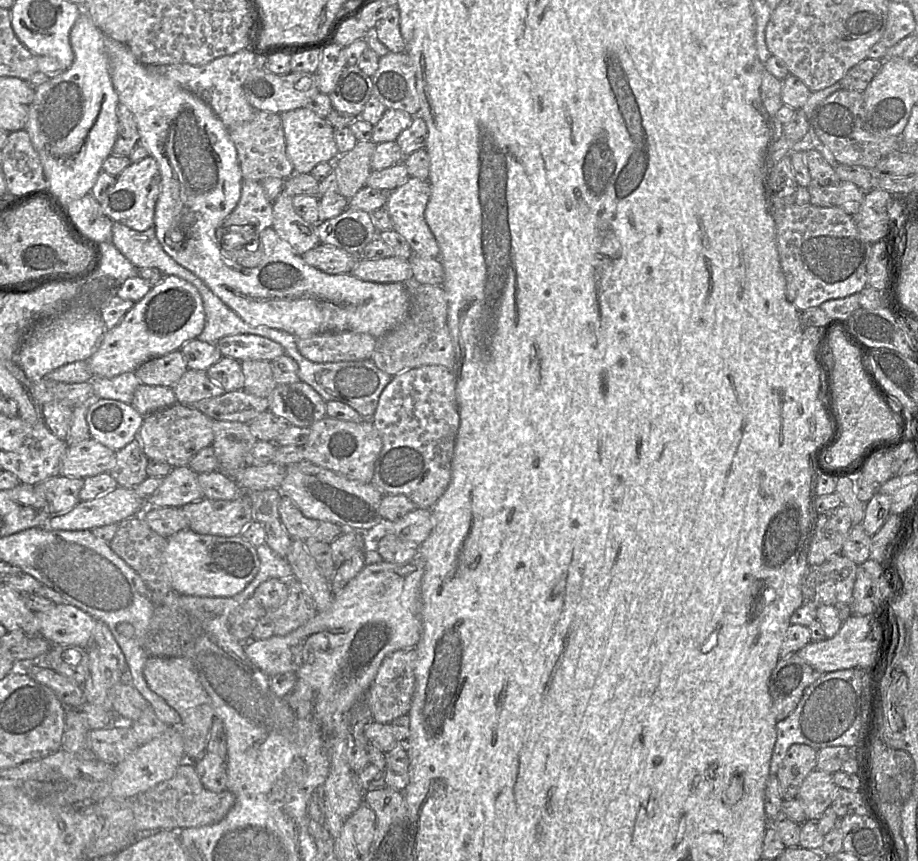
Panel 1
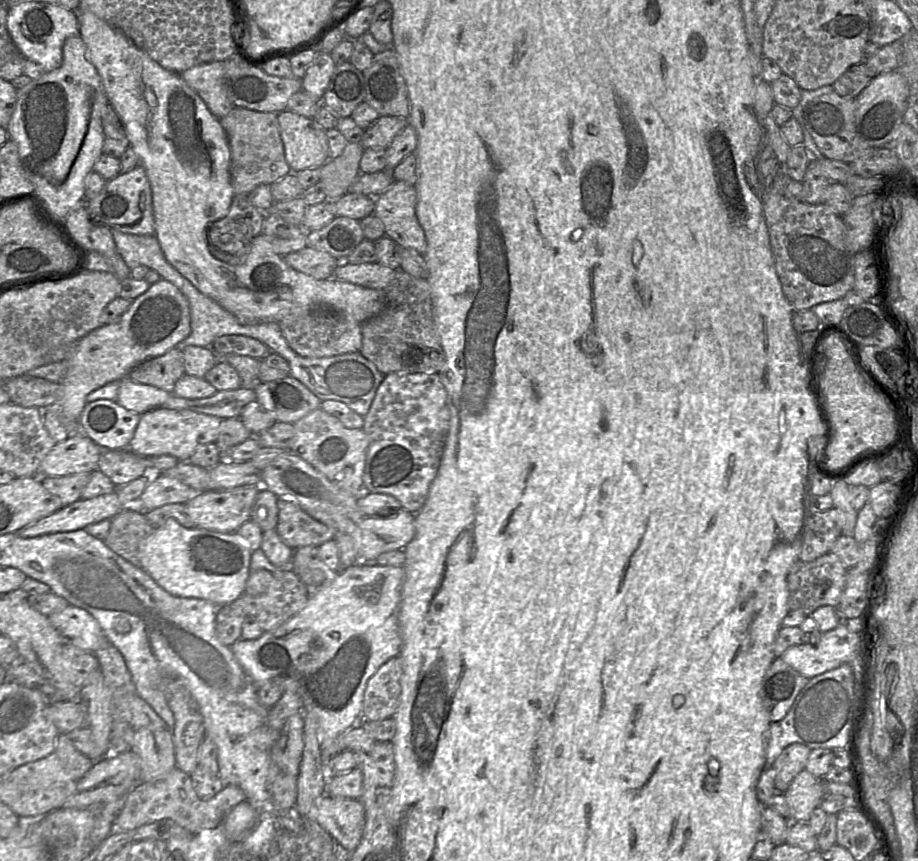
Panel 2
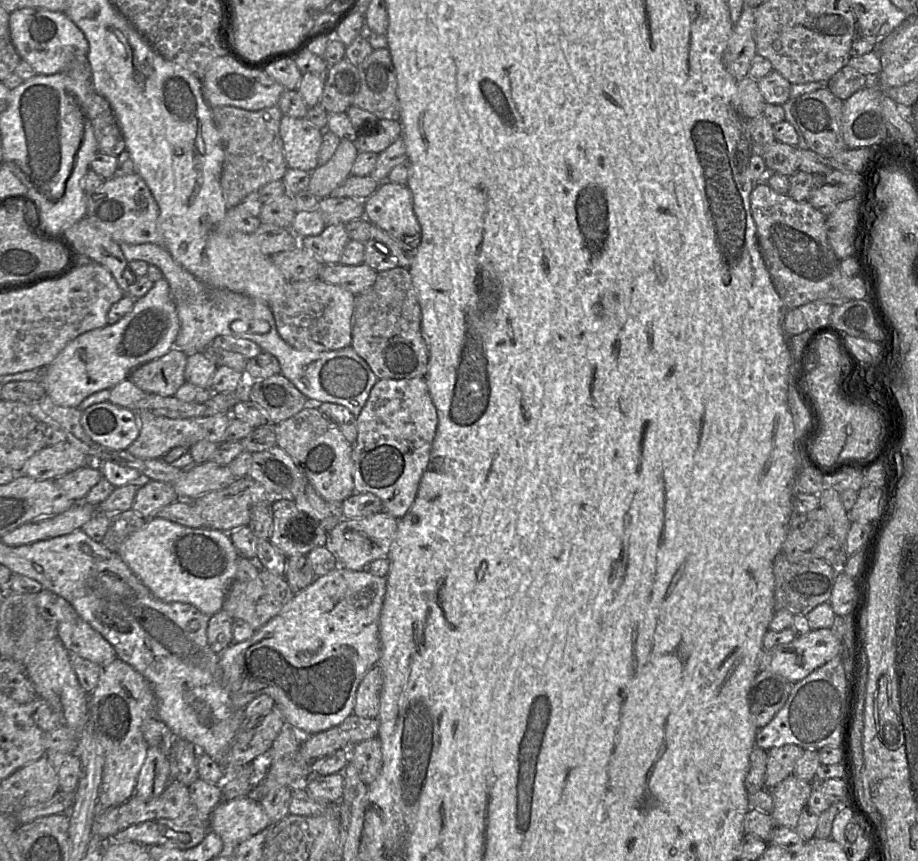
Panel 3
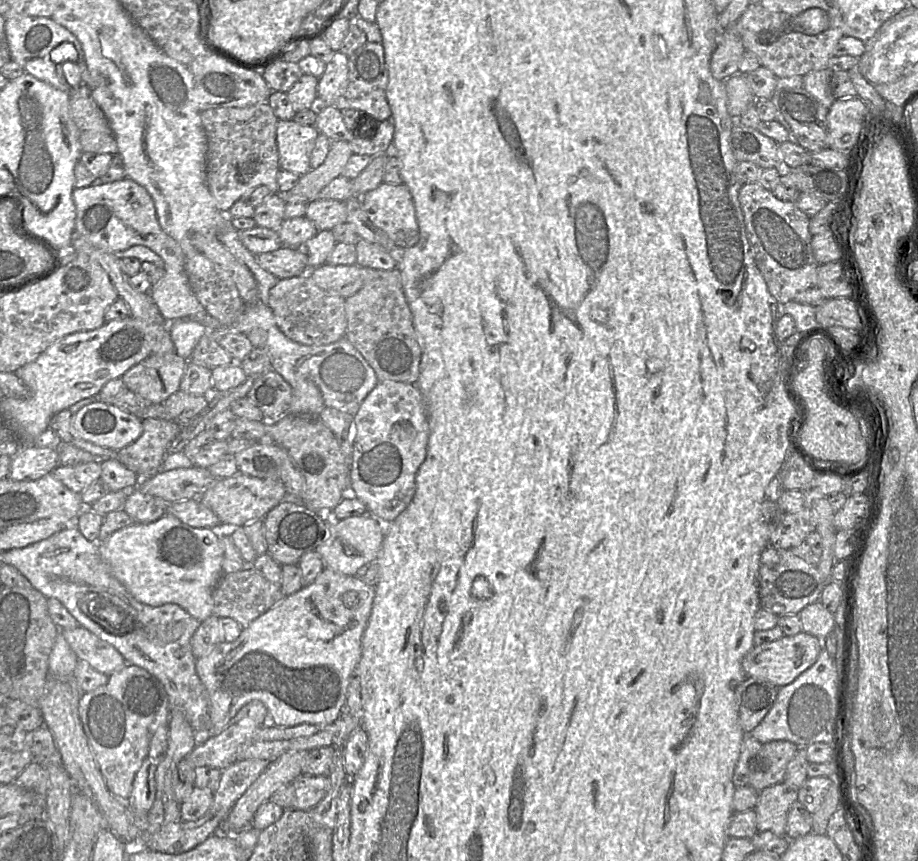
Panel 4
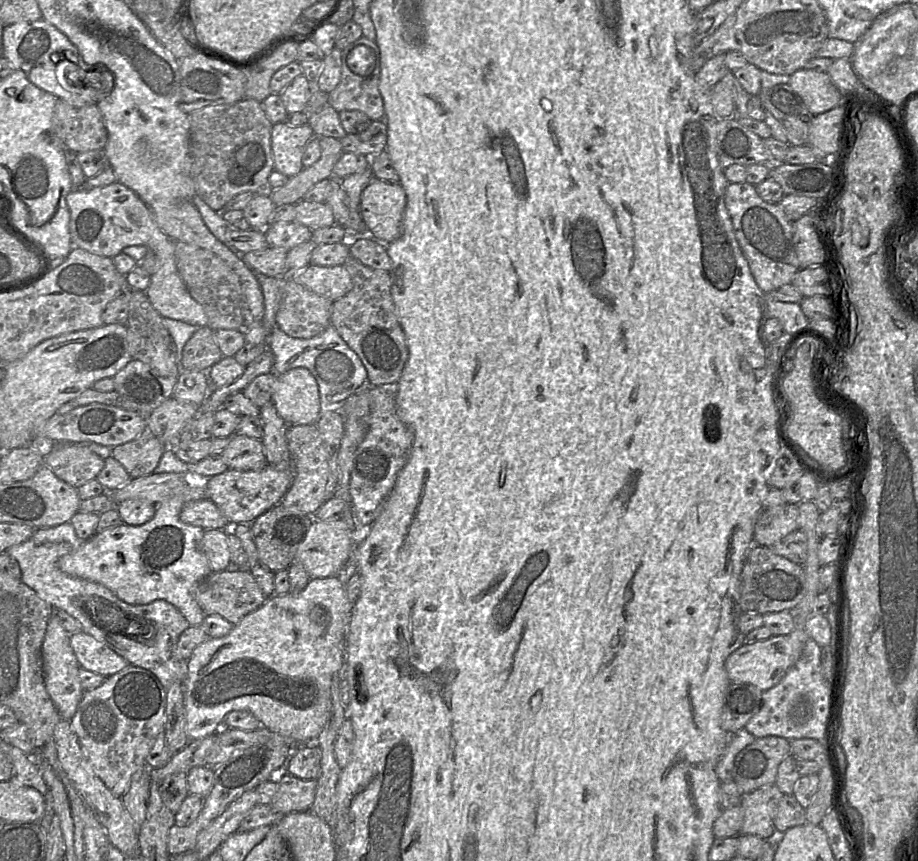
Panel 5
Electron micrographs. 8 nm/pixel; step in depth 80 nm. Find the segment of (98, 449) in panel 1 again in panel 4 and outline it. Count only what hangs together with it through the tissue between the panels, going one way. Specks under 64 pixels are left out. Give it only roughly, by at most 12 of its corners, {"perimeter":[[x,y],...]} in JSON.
{"perimeter":[[25,446],[8,478],[36,480],[58,465],[55,448]]}

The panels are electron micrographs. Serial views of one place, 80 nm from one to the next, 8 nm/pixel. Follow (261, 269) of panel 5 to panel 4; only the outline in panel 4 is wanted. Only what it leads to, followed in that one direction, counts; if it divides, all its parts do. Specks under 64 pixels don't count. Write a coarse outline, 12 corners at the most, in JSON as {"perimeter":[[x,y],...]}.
{"perimeter":[[296,247],[255,255],[278,279],[306,274],[307,256]]}

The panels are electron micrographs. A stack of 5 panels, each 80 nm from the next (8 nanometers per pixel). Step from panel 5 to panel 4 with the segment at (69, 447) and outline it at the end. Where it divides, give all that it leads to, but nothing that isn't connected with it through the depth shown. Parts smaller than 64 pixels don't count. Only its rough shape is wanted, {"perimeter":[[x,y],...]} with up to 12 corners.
{"perimeter":[[101,463],[58,465],[53,475],[81,494],[100,479]]}

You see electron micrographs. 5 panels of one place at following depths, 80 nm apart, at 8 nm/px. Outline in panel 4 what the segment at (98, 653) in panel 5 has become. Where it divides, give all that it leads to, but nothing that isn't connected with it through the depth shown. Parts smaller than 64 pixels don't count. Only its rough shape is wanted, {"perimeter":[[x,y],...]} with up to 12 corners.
{"perimeter":[[82,626],[60,629],[77,659],[110,675],[127,663]]}

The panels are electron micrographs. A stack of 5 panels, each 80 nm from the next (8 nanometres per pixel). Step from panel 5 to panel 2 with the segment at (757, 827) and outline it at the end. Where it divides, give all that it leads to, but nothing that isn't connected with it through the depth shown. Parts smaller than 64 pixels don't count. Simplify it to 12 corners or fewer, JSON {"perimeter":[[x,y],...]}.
{"perimeter":[[800,772],[783,793],[791,822],[819,807],[824,778]]}

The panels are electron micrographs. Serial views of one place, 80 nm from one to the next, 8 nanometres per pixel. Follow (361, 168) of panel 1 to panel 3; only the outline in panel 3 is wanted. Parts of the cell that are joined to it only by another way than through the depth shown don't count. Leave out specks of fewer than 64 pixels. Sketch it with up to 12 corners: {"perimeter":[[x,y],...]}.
{"perimeter":[[341,140],[311,172],[306,190],[329,197],[350,175],[359,151]]}

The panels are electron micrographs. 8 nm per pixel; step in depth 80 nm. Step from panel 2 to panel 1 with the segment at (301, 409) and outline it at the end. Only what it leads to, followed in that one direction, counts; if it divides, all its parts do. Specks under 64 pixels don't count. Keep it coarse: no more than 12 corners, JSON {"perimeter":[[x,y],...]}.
{"perimeter":[[303,381],[277,384],[268,411],[297,427],[327,416],[324,399]]}

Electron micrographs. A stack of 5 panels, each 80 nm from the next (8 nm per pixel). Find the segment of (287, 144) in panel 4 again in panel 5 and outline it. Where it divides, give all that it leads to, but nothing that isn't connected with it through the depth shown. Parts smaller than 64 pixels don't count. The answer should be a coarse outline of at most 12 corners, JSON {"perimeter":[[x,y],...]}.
{"perimeter":[[273,124],[274,170],[291,178],[315,136],[307,125]]}

